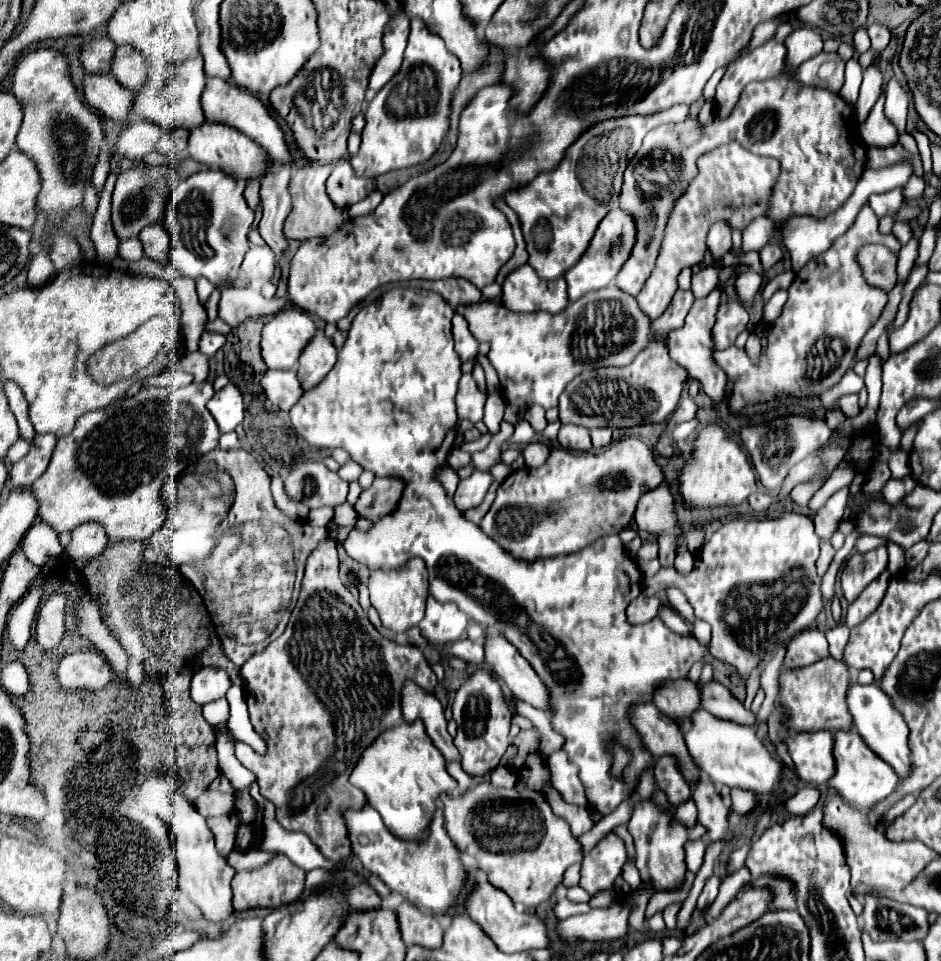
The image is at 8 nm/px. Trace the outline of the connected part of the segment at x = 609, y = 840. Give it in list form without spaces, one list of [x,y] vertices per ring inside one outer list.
[[[609,832],[583,858],[579,886],[589,896],[601,892],[601,890],[611,890],[615,886],[617,876],[621,874],[625,856],[627,856],[627,852],[623,848],[623,840]]]

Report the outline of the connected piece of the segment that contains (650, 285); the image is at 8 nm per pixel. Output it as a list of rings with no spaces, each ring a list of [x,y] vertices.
[[[725,144],[697,160],[697,176],[689,182],[685,192],[675,200],[663,242],[661,254],[657,256],[657,264],[653,274],[647,278],[643,290],[637,294],[637,304],[649,320],[657,320],[669,306],[675,290],[677,276],[685,266],[695,266],[703,262],[703,254],[707,252],[705,236],[713,222],[725,220],[731,228],[745,228],[753,218],[765,214],[767,196],[779,176],[779,162],[775,158],[753,156],[739,144]]]

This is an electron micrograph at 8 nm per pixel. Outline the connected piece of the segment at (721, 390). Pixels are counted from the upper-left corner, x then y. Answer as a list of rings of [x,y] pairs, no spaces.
[[[733,264],[733,266],[725,266],[719,270],[719,284],[717,288],[707,296],[707,298],[701,298],[701,300],[695,300],[691,312],[687,314],[687,320],[685,320],[685,326],[671,332],[671,340],[667,340],[669,344],[669,352],[671,352],[671,358],[677,360],[677,364],[685,366],[691,374],[693,380],[697,380],[701,384],[701,388],[705,390],[705,394],[713,400],[713,402],[721,402],[725,398],[725,388],[727,388],[727,374],[723,372],[723,368],[715,362],[713,358],[713,350],[715,350],[715,342],[713,342],[713,324],[715,324],[715,314],[719,310],[719,304],[721,304],[721,290],[725,286],[725,282],[735,276],[735,270],[737,270],[739,264]]]

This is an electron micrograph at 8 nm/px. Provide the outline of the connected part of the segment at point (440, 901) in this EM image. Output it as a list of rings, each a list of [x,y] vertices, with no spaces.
[[[369,804],[359,810],[343,810],[343,820],[349,832],[353,856],[361,860],[365,870],[379,876],[391,892],[401,894],[419,910],[427,910],[431,914],[441,914],[457,902],[463,892],[465,868],[457,856],[455,844],[449,840],[443,828],[443,810],[435,812],[425,840],[395,838],[383,824],[379,812],[375,812],[375,808]]]

